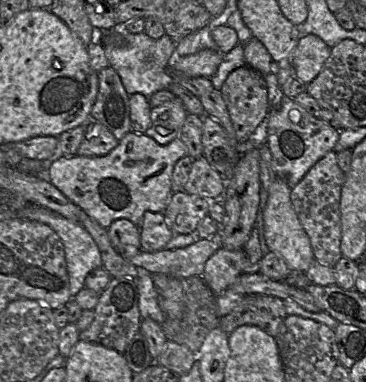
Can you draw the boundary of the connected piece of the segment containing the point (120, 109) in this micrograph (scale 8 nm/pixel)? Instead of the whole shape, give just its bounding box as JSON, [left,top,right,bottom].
[91,66,132,140]

